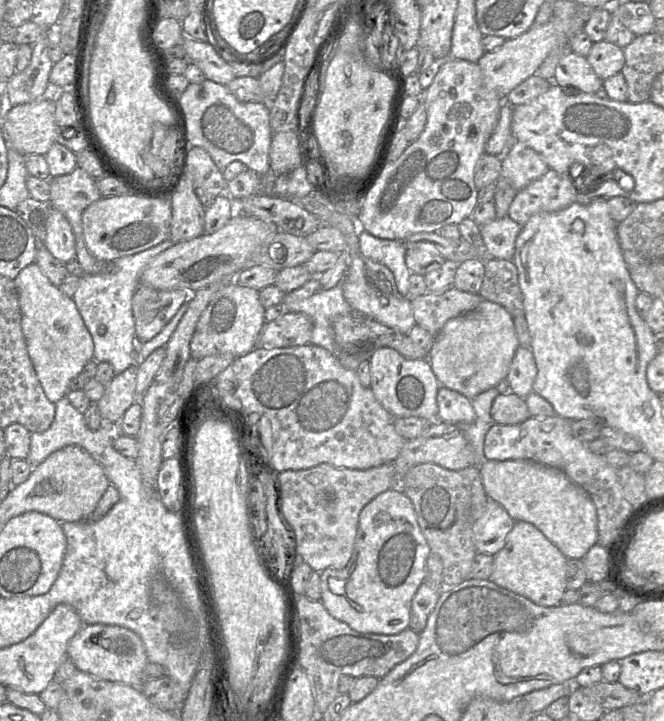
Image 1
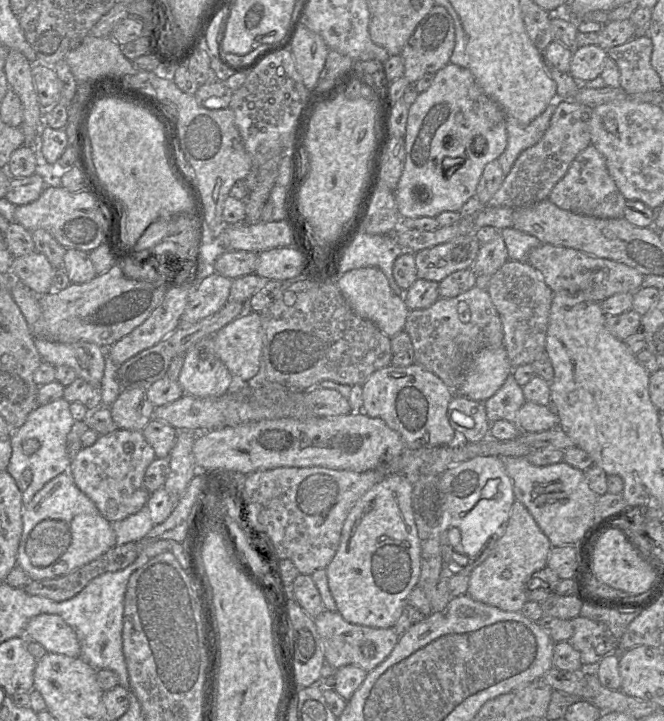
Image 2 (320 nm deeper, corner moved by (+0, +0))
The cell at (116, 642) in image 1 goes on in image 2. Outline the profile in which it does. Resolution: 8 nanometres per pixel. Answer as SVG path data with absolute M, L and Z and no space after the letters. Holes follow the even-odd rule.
M39 614L32 617L26 624L24 635L41 644L47 652L63 654L70 657L81 657L81 645L73 628L57 614Z

